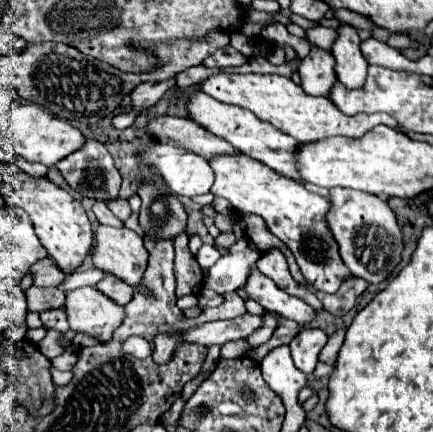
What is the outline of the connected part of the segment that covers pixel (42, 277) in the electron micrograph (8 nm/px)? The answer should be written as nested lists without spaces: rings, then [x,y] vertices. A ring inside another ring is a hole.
[[[46,257],[46,259],[40,259],[36,261],[32,267],[30,267],[30,273],[32,273],[32,279],[34,279],[34,285],[36,287],[56,287],[64,281],[64,273]]]

